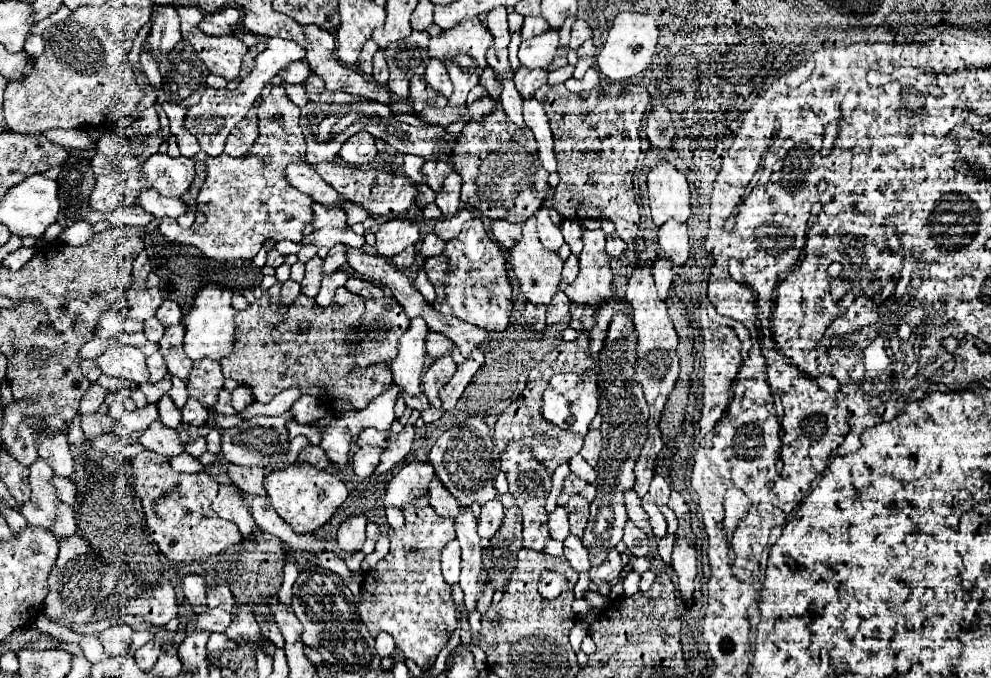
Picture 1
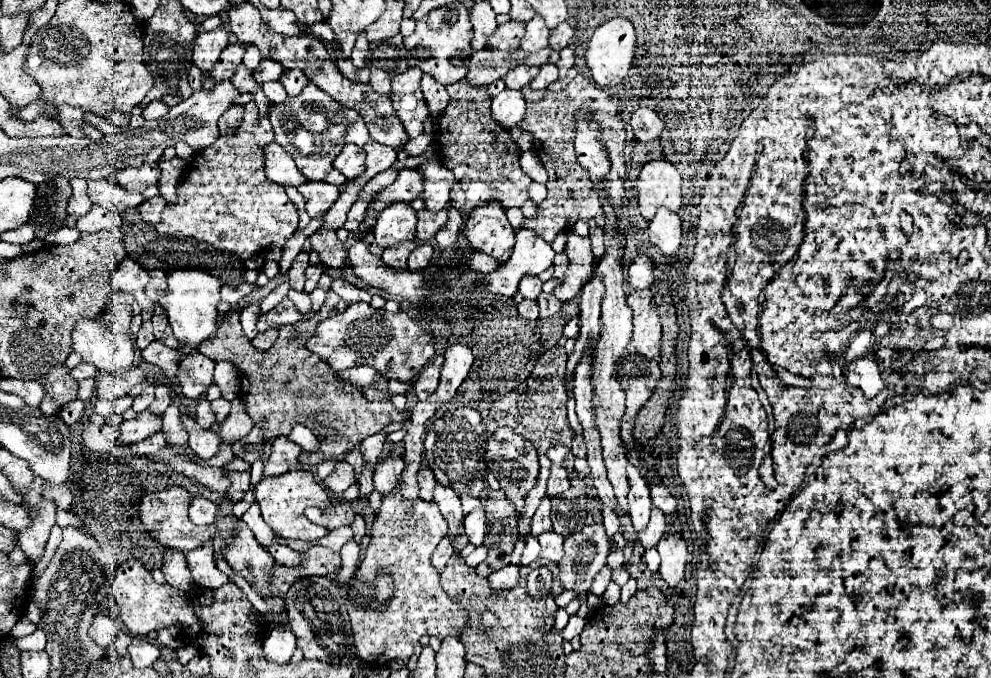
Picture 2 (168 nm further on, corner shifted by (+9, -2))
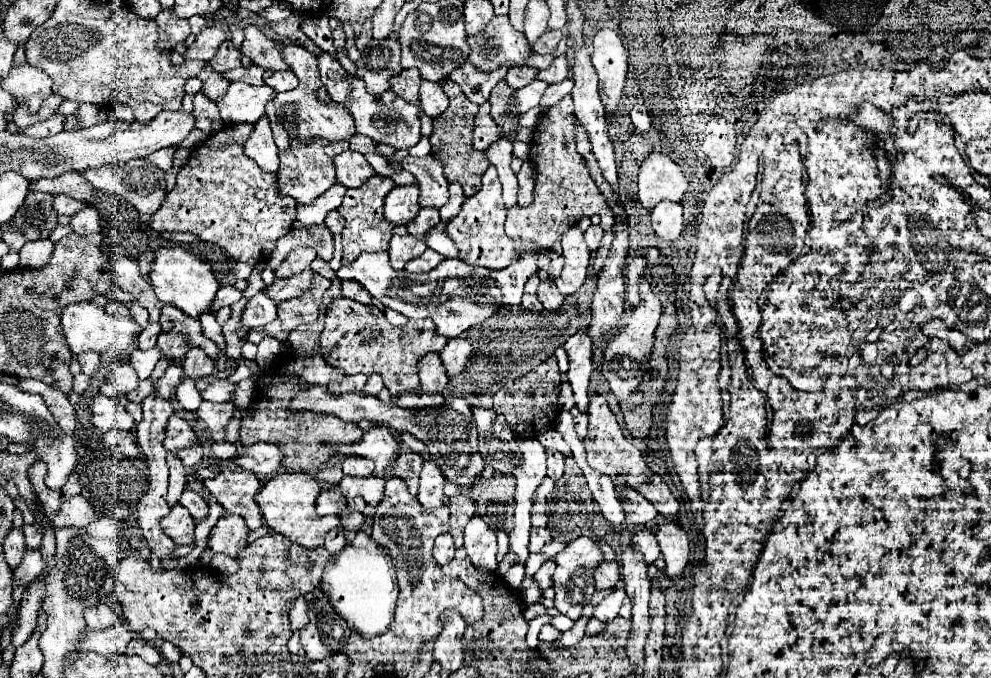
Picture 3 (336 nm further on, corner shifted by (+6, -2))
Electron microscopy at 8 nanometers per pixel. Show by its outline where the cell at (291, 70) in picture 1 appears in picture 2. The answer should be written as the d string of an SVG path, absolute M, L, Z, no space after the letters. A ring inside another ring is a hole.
M265 59L265 61L261 61L261 65L259 65L257 71L253 73L253 77L255 77L257 83L263 83L263 81L279 81L283 71L285 71L285 69L281 67L279 61L269 61L269 59Z

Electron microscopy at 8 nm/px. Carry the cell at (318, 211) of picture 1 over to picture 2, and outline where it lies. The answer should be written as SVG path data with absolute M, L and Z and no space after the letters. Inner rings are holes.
M309 181L307 185L301 185L301 195L305 197L305 209L311 219L325 215L335 199L339 197L339 189L321 181Z

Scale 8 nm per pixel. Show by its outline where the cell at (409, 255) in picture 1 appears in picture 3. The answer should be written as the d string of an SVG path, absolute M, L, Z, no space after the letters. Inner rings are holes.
M410 233L394 235L390 241L390 251L388 251L390 253L390 265L392 265L392 269L400 271L400 269L404 269L406 261L418 257L424 251L426 251L426 243L422 239L416 239Z

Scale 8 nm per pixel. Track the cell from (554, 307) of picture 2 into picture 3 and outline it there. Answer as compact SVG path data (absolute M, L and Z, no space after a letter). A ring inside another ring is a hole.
M546 279L546 281L540 283L536 295L538 295L540 303L544 305L544 309L548 309L548 311L556 311L556 309L562 305L562 301L564 301L564 297L562 297L560 291L556 289L554 281L550 281L550 279Z

